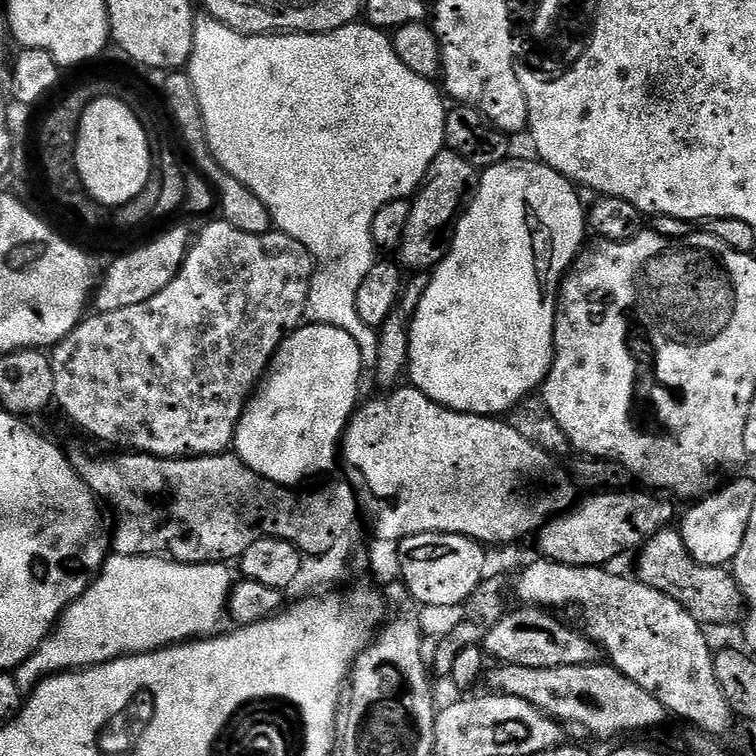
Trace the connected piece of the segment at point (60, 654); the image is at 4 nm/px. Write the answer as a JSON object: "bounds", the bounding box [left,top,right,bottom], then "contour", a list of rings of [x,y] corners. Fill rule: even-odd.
{"bounds":[14,555,234,694],"contour":[[[109,555],[96,581],[61,614],[55,629],[36,647],[34,654],[14,669],[21,693],[30,694],[43,680],[57,672],[93,668],[120,656],[157,652],[169,644],[207,637],[215,629],[212,627],[219,622],[220,615],[225,615],[228,606],[228,593],[234,583],[234,576],[228,573],[228,568],[227,563],[179,564],[177,560],[158,556]]]}

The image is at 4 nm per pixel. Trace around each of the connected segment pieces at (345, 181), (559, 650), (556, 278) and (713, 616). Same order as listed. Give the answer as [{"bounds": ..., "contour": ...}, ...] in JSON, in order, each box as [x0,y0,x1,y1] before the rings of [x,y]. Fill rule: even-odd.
[{"bounds":[186,18,446,370],"contour":[[[213,18],[196,20],[196,33],[192,43],[192,58],[186,65],[187,79],[190,81],[191,91],[196,93],[200,110],[199,119],[202,121],[203,135],[208,135],[207,147],[212,149],[219,164],[234,178],[238,178],[270,210],[273,225],[287,236],[292,236],[314,257],[318,267],[314,272],[314,279],[310,286],[308,305],[304,311],[307,323],[334,326],[338,330],[346,330],[354,338],[354,342],[361,350],[361,362],[368,370],[375,369],[378,362],[379,335],[377,329],[366,326],[362,318],[358,318],[358,286],[362,286],[362,278],[370,274],[372,265],[378,259],[378,249],[372,242],[372,223],[374,214],[383,204],[391,200],[402,200],[411,197],[416,189],[424,183],[424,175],[434,162],[439,152],[445,151],[444,131],[446,130],[446,105],[441,89],[436,88],[427,76],[414,74],[392,45],[391,35],[387,31],[373,28],[367,22],[353,22],[342,26],[333,32],[314,32],[311,34],[245,34],[236,32],[230,25]]]},{"bounds":[482,606,598,668],"contour":[[[520,606],[517,612],[509,611],[503,615],[482,643],[482,648],[489,657],[496,659],[496,662],[513,664],[514,666],[530,666],[531,668],[553,668],[554,666],[582,666],[583,664],[597,663],[598,645],[587,631],[576,628],[568,628],[564,620],[559,620],[555,611],[543,606]]]},{"bounds":[407,158,586,418],"contour":[[[507,158],[500,164],[483,169],[476,186],[476,194],[473,196],[471,204],[468,205],[468,211],[456,223],[452,242],[440,263],[431,269],[432,281],[430,286],[426,286],[426,294],[422,294],[422,302],[418,302],[418,310],[410,317],[410,327],[407,329],[407,375],[412,375],[411,383],[422,394],[426,394],[444,408],[452,408],[455,412],[468,412],[471,416],[491,416],[493,418],[499,417],[501,414],[508,414],[520,401],[531,397],[543,385],[548,371],[552,368],[554,355],[552,339],[554,338],[554,322],[556,321],[556,302],[560,285],[585,243],[586,206],[578,198],[577,185],[573,181],[560,172],[554,171],[549,164],[532,160]]]},{"bounds":[636,526,746,625],"contour":[[[669,526],[652,536],[641,548],[637,558],[636,578],[644,585],[674,598],[674,602],[678,602],[701,625],[732,624],[736,619],[741,619],[746,605],[736,577],[727,567],[712,567],[697,562],[689,554],[681,533],[675,527]]]}]

